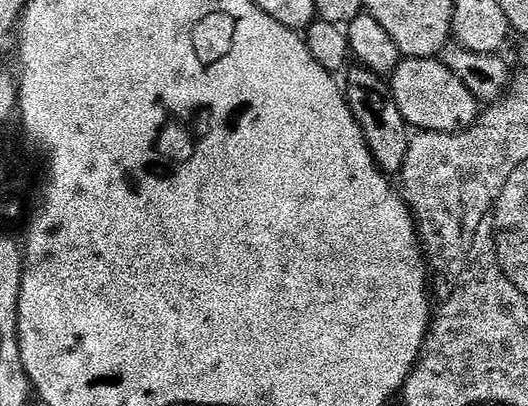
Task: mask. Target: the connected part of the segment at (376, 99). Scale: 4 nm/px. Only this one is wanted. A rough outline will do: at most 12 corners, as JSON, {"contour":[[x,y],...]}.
{"contour":[[360,67],[345,102],[375,163],[400,174],[411,129],[390,82]]}

